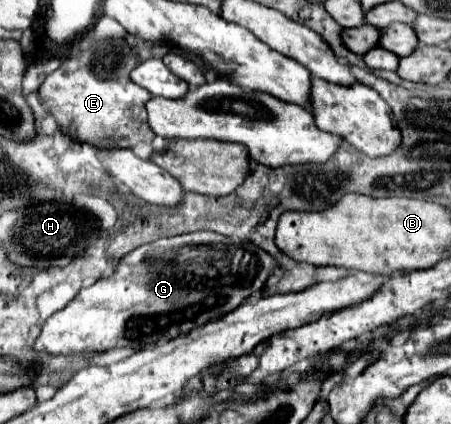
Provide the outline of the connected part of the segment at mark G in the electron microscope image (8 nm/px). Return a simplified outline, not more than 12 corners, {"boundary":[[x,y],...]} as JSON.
{"boundary":[[213,231],[157,239],[83,287],[39,351],[169,341],[275,261]]}

